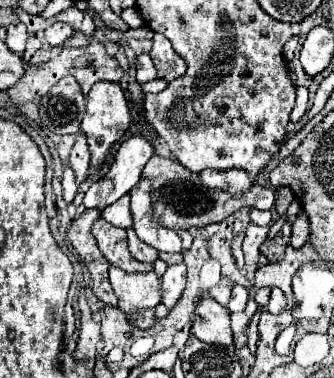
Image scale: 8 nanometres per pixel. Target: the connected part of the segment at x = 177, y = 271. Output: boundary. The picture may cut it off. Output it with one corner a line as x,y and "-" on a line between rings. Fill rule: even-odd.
170,265
166,269
166,273
162,275
162,285
160,285
160,293
162,293
162,305
166,305
168,309
176,305
178,297
182,295
186,283
186,265

